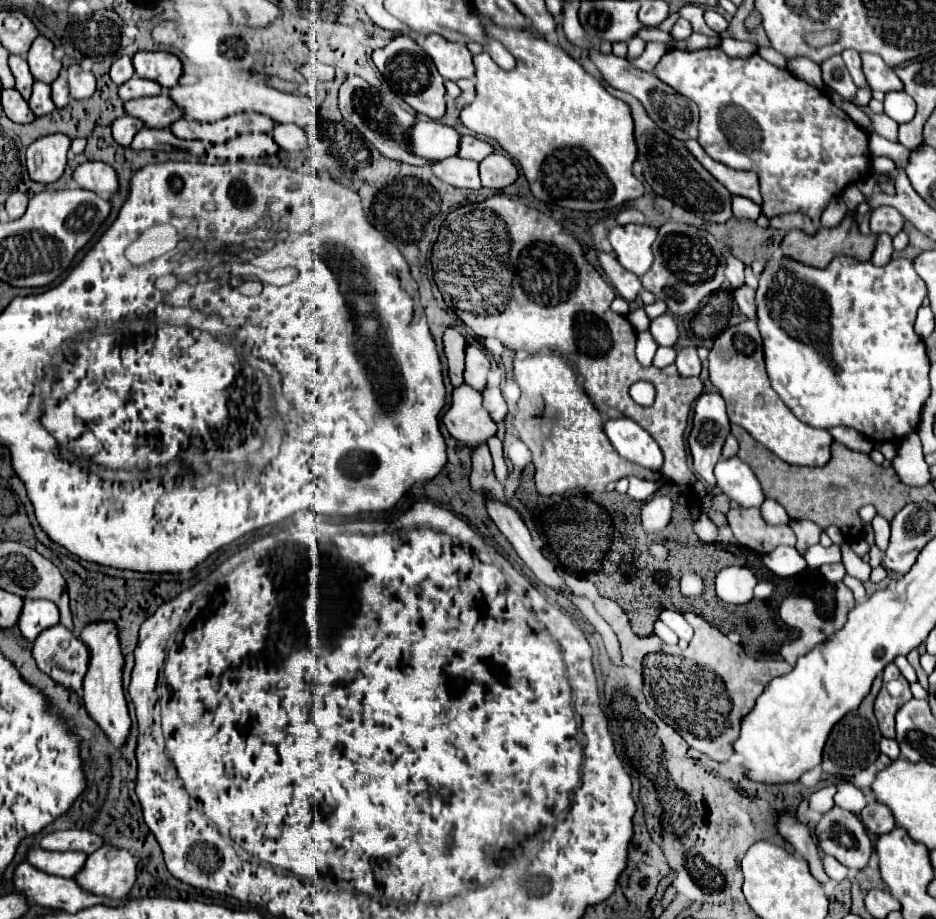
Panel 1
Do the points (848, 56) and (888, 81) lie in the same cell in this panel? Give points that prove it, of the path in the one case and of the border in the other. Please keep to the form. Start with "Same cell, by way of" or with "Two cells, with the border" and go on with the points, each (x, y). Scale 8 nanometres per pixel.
Two cells, with the border (860, 54), (860, 58), (862, 61), (862, 70), (865, 79), (867, 80), (868, 88)

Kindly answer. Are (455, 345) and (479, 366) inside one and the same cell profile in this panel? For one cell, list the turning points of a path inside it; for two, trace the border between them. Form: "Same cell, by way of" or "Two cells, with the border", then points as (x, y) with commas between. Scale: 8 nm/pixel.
Two cells, with the border (465, 384), (464, 372), (466, 350), (468, 344)

